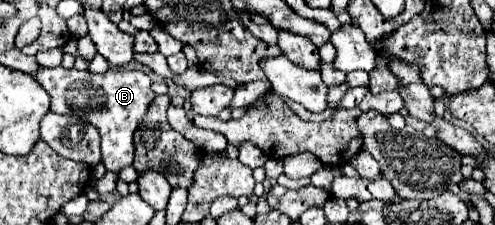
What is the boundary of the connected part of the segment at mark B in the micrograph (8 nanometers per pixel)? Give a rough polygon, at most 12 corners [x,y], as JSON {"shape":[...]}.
{"shape":[[40,67],[52,113],[102,135],[102,163],[132,165],[156,97],[146,73]]}

